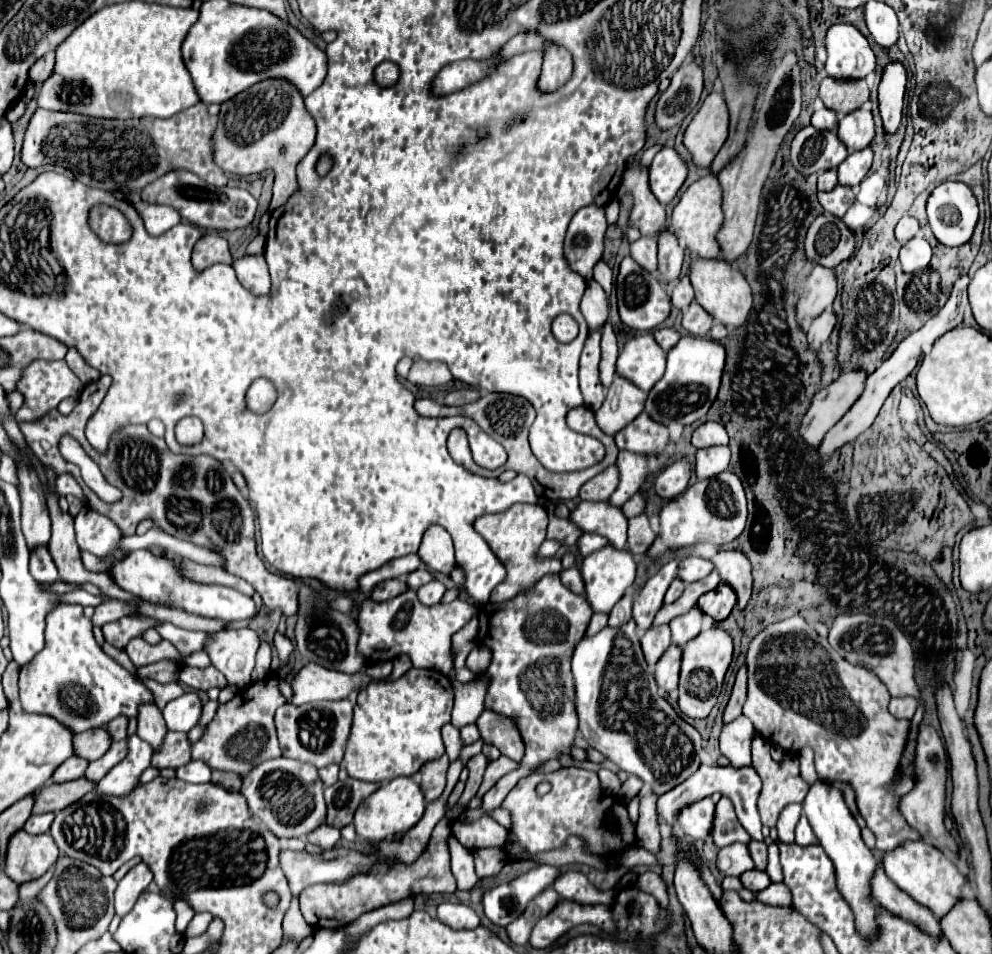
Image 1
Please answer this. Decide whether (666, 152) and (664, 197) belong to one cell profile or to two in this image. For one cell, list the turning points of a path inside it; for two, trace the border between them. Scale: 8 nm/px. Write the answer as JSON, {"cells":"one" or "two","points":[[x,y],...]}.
{"cells":"one","points":[[660,184],[658,192]]}

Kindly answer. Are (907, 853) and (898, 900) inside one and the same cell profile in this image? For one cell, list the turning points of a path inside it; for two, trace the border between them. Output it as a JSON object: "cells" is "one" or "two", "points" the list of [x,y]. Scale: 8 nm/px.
{"cells":"two","points":[[885,852],[882,864],[889,879],[893,880],[895,885],[905,891],[909,897],[912,897],[917,903],[925,907]]}

